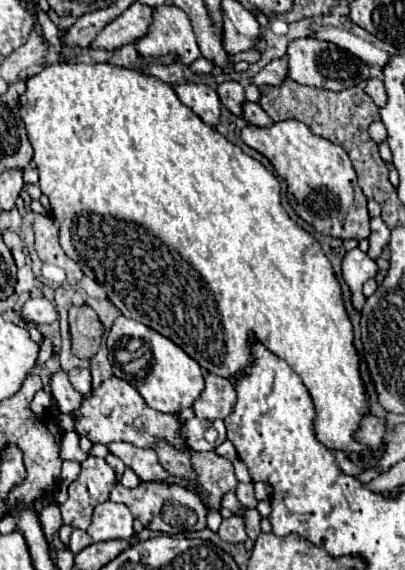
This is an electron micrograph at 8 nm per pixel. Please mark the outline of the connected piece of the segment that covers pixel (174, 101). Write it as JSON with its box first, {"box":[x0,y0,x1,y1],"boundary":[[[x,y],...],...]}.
{"box":[19,62,383,470],"boundary":[[[55,62],[51,66],[45,66],[31,80],[27,80],[27,92],[19,98],[19,104],[21,104],[21,118],[27,126],[35,150],[33,162],[39,170],[39,186],[43,194],[49,196],[53,218],[59,220],[61,248],[65,250],[67,256],[73,254],[73,258],[81,266],[87,264],[93,270],[97,284],[107,292],[109,300],[119,308],[119,312],[131,320],[139,320],[141,324],[147,324],[149,328],[169,338],[179,348],[183,348],[183,352],[187,352],[203,370],[215,376],[223,376],[227,380],[235,380],[241,372],[245,372],[245,368],[255,364],[255,356],[251,352],[251,338],[255,338],[269,352],[285,360],[289,368],[303,380],[315,404],[315,424],[313,424],[315,438],[321,444],[325,444],[329,450],[345,452],[345,456],[363,470],[377,468],[383,456],[383,444],[375,452],[371,452],[363,442],[355,438],[355,434],[361,428],[363,416],[367,416],[371,410],[369,410],[369,394],[361,378],[359,354],[353,344],[355,340],[353,324],[345,310],[341,284],[337,282],[333,266],[325,256],[321,244],[307,230],[297,226],[283,208],[279,198],[281,194],[279,180],[261,162],[243,154],[241,148],[231,144],[215,128],[207,126],[191,108],[179,102],[171,86],[139,70],[121,68],[115,64],[71,66],[67,62]]]}

